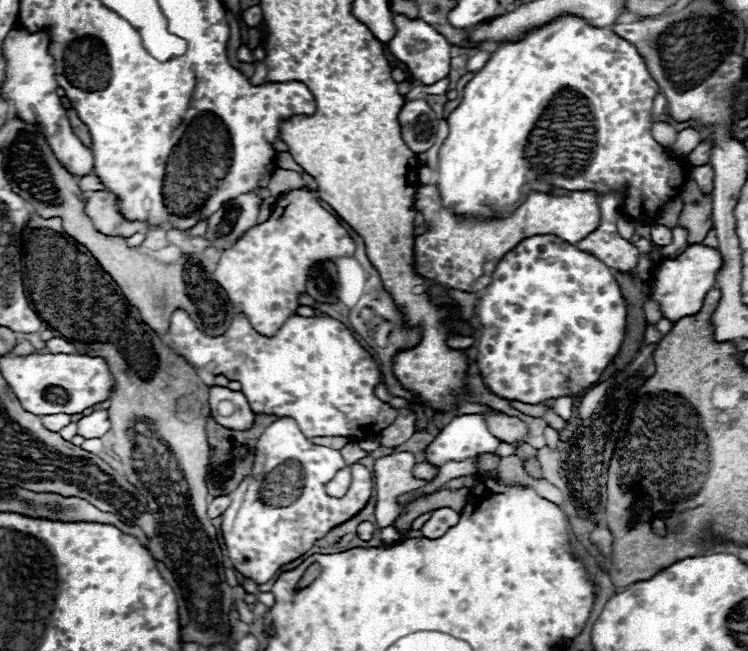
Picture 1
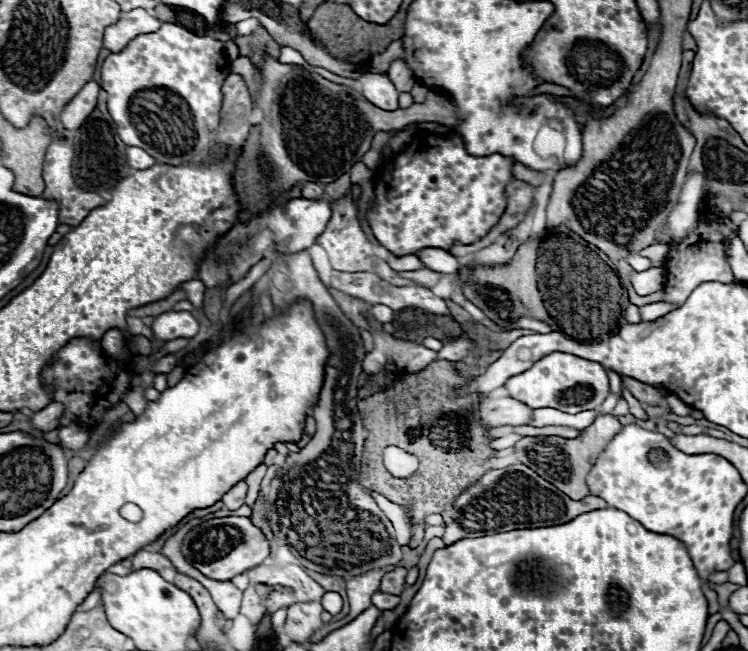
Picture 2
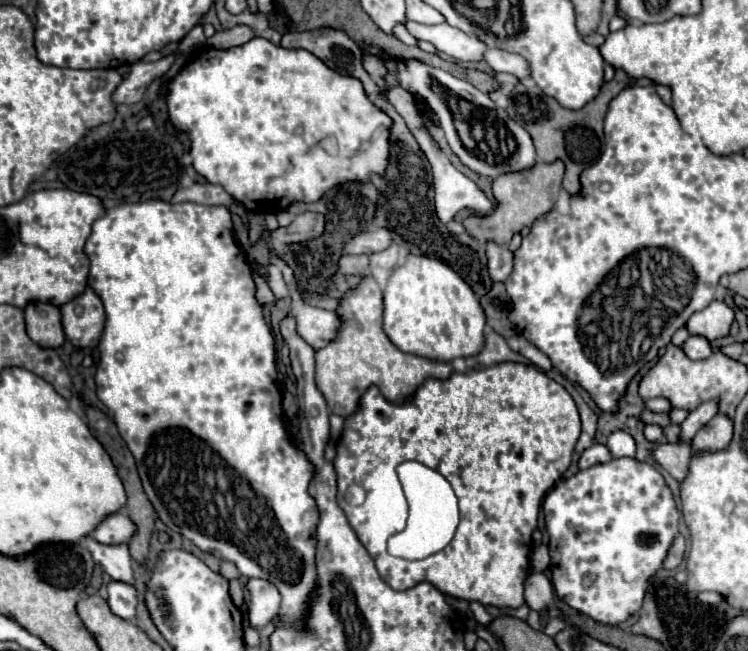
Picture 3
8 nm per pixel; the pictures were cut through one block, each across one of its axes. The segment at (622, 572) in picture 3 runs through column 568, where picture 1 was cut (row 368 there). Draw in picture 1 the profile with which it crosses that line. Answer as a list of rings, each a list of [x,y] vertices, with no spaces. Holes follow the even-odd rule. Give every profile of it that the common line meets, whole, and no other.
[[[538,234],[538,236],[530,236],[524,238],[514,250],[510,250],[496,266],[494,274],[492,274],[492,282],[490,286],[484,288],[484,296],[478,302],[478,320],[480,320],[480,338],[478,338],[478,348],[476,348],[476,366],[478,372],[484,380],[484,384],[498,394],[500,398],[506,400],[518,400],[524,404],[544,404],[550,398],[560,398],[560,396],[580,396],[584,394],[590,386],[594,386],[600,380],[600,374],[606,370],[606,366],[612,362],[612,358],[618,354],[622,340],[624,340],[624,332],[626,332],[626,300],[620,292],[620,286],[614,278],[614,270],[608,268],[604,262],[600,262],[596,256],[578,250],[576,246],[568,244],[566,240],[554,236],[554,234]]]

